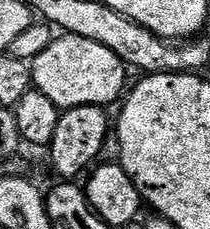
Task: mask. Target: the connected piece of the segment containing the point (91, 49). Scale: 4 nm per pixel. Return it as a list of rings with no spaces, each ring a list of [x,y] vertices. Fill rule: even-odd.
[[[56,36],[51,45],[45,47],[45,51],[41,51],[41,55],[30,62],[30,67],[32,86],[41,95],[45,95],[45,99],[53,99],[53,103],[61,111],[86,105],[111,107],[115,100],[118,102],[124,96],[128,88],[128,66],[124,65],[120,57],[113,55],[109,47],[101,47],[101,43],[93,39]]]

